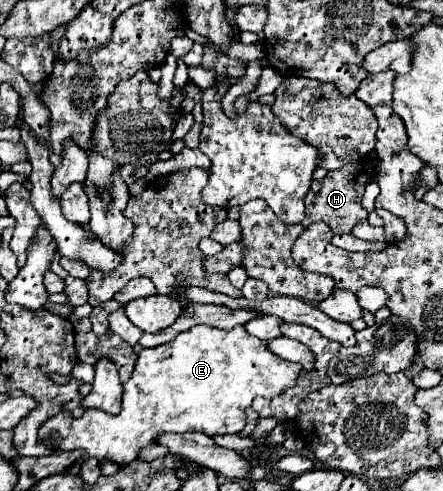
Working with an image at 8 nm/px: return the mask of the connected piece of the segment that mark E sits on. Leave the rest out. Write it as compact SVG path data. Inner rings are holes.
M197 325L193 331L187 331L185 335L179 335L173 339L173 343L165 343L159 347L143 349L137 355L137 363L133 369L133 375L123 385L123 407L119 415L105 413L101 409L87 409L81 417L73 417L69 411L61 411L55 417L47 419L41 429L41 441L55 453L65 451L83 451L83 455L65 469L69 475L81 473L81 463L85 459L99 459L113 461L119 465L129 465L137 459L139 451L147 445L153 445L159 435L163 433L185 433L185 431L201 431L205 435L225 435L225 433L239 433L247 425L247 413L245 409L251 405L255 397L277 397L287 387L293 387L297 375L301 371L301 365L279 359L273 355L265 343L247 331L243 327L235 327L231 331L215 329L209 325Z

